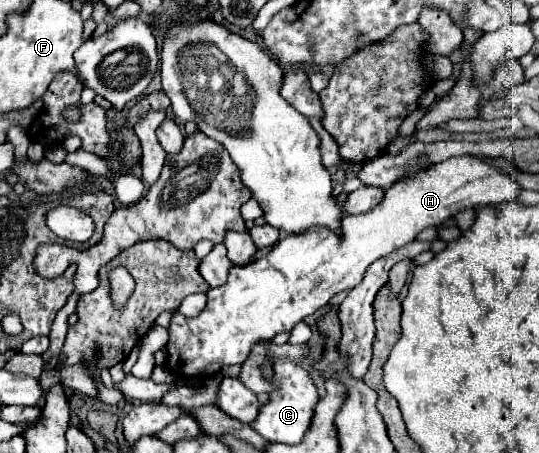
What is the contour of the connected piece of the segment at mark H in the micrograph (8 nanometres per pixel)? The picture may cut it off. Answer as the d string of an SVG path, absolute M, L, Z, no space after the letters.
M452 157L442 163L432 165L430 169L414 175L414 179L404 179L402 183L394 183L386 189L386 195L378 207L362 215L344 215L342 217L342 231L344 239L338 239L336 233L324 227L314 227L314 231L306 231L302 235L288 235L286 239L278 241L276 247L266 255L254 261L252 265L244 267L230 267L228 281L222 287L208 291L208 305L198 317L184 317L174 313L168 325L168 359L166 367L180 377L200 379L214 375L222 365L240 365L246 361L250 349L258 341L268 341L278 333L292 331L292 327L302 321L304 317L312 315L320 307L328 303L336 293L344 289L352 289L362 281L362 275L370 263L388 255L390 251L410 243L424 227L442 225L444 219L454 217L458 211L466 207L478 205L496 205L504 201L514 201L514 197L522 191L522 187L506 173L496 169L494 165L486 163L482 157Z

